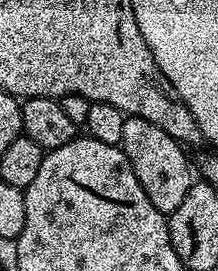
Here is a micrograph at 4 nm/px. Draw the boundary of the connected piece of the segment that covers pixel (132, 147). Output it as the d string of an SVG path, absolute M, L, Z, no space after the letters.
M126 117L123 124L123 140L121 151L127 156L131 168L135 168L135 180L143 184L143 192L147 192L147 200L159 208L163 215L171 215L179 204L183 204L183 196L191 189L195 181L195 174L189 171L189 158L186 147L176 142L163 128L151 124L151 120Z

